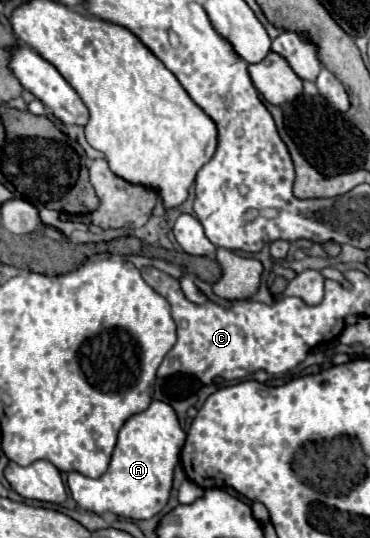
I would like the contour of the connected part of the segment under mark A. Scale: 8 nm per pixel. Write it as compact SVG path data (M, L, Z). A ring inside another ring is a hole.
M154 400L144 412L132 416L122 426L108 470L100 478L88 478L80 472L70 472L66 478L68 490L76 504L88 512L112 512L128 520L148 520L156 516L168 502L174 466L180 460L184 440L186 434L180 428L172 406Z

